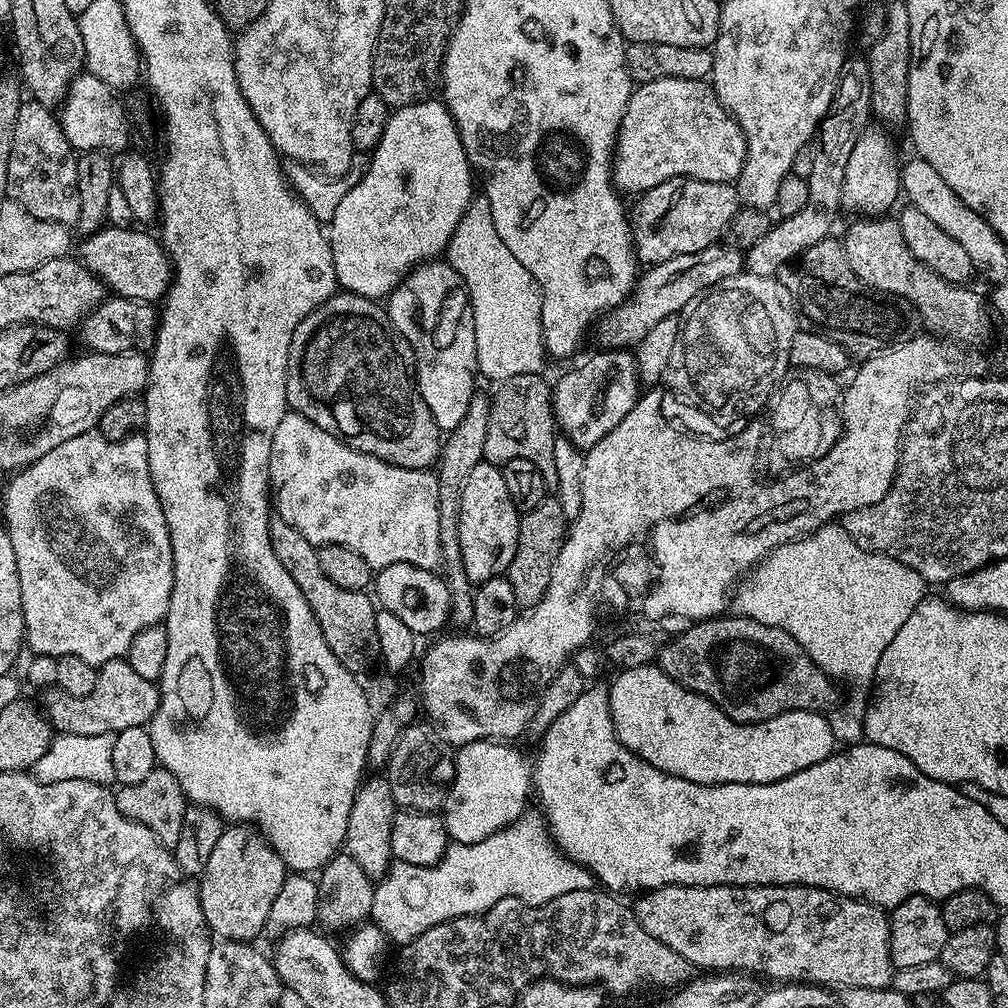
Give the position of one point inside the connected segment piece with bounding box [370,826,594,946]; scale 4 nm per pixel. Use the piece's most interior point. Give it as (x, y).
(409, 898)

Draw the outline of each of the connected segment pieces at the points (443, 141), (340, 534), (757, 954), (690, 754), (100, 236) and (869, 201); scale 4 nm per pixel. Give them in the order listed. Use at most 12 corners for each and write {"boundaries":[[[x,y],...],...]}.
{"boundaries":[[[440,98],[395,109],[330,223],[380,302],[435,261],[474,169]],[[285,411],[274,512],[373,570],[441,567],[439,478]],[[787,884],[652,888],[636,920],[706,970],[886,988],[889,913]],[[659,667],[607,685],[620,744],[695,784],[769,784],[837,747],[827,715],[736,724]],[[105,226],[79,242],[109,293],[159,301],[173,279],[159,239]],[[883,123],[862,130],[841,205],[883,217],[901,199],[901,165]]]}

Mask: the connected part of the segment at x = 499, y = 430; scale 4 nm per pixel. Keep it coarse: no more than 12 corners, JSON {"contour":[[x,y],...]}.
{"contour":[[518,374],[491,397],[483,459],[556,483],[554,388]]}

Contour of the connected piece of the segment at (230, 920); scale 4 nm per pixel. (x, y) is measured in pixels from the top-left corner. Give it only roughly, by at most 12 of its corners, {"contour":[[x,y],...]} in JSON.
{"contour":[[229,823],[198,878],[209,933],[255,941],[286,869]]}

